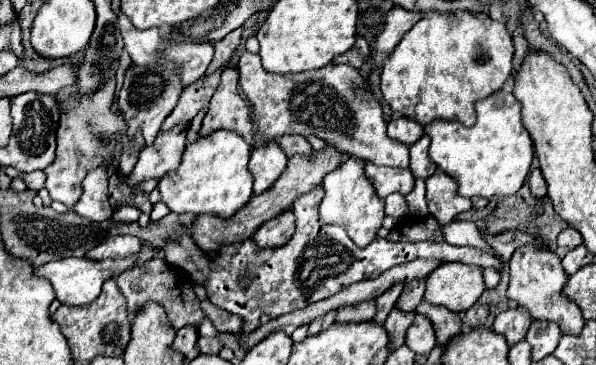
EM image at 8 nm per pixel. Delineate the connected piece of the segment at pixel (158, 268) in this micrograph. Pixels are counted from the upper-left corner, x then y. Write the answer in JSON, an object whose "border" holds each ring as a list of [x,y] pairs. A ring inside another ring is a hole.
{"border":[[[166,260],[138,262],[130,270],[122,272],[120,276],[116,276],[116,282],[120,286],[120,292],[128,300],[128,314],[130,314],[130,318],[136,316],[144,308],[146,302],[160,304],[166,310],[168,320],[170,320],[170,324],[176,330],[180,330],[180,328],[184,328],[188,324],[198,326],[206,318],[204,312],[200,310],[200,300],[194,294],[194,288],[192,288],[192,282],[190,282],[188,274],[184,270],[168,264]]]}

